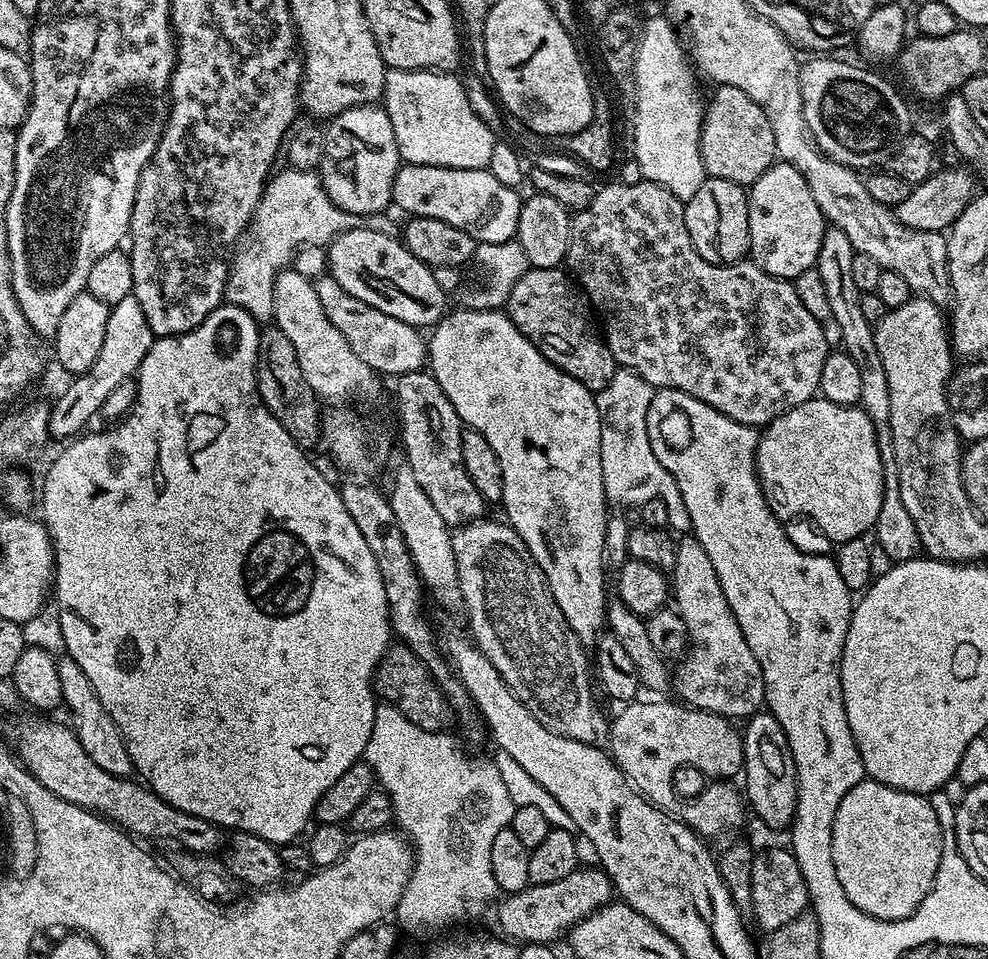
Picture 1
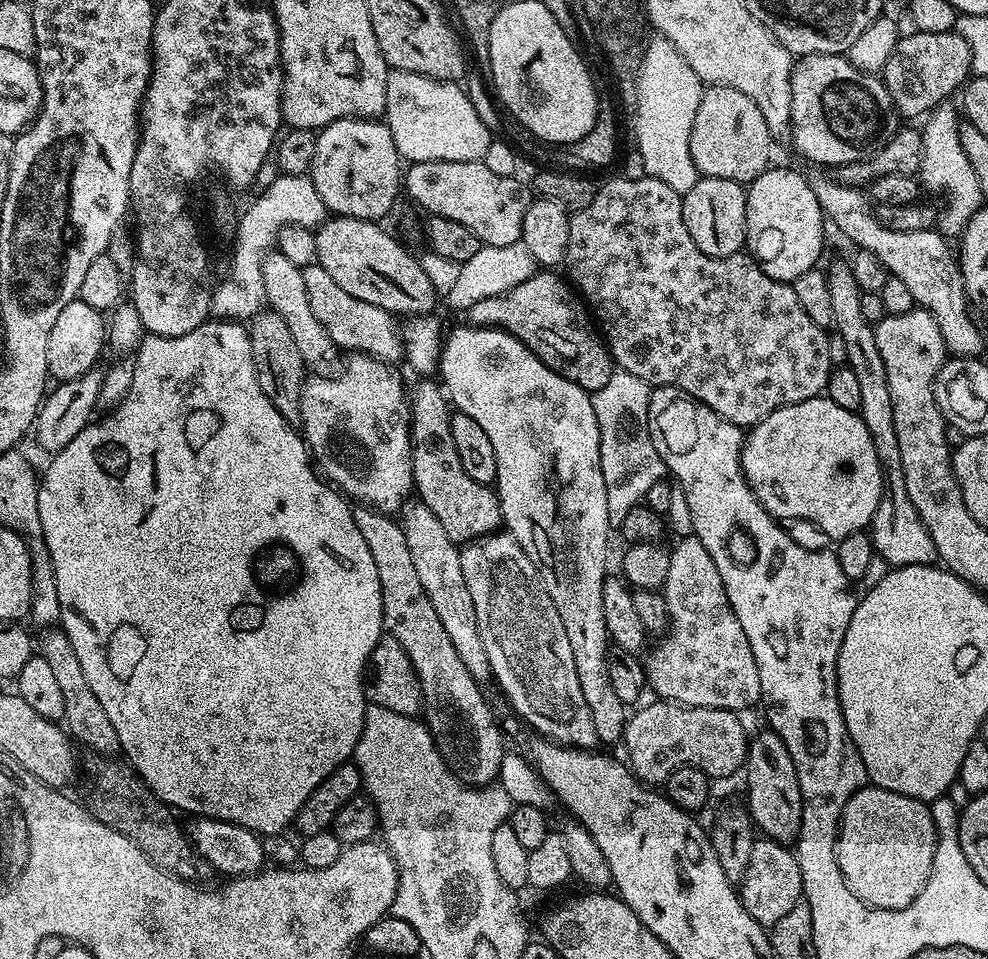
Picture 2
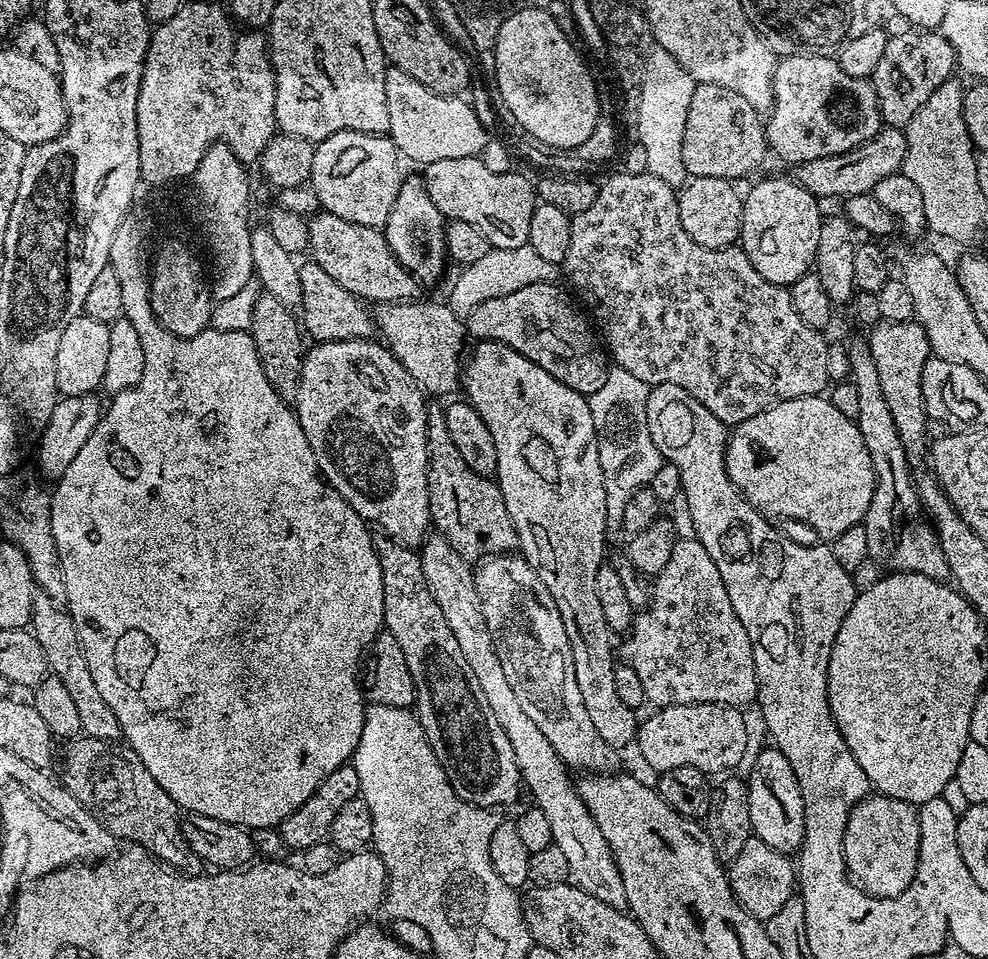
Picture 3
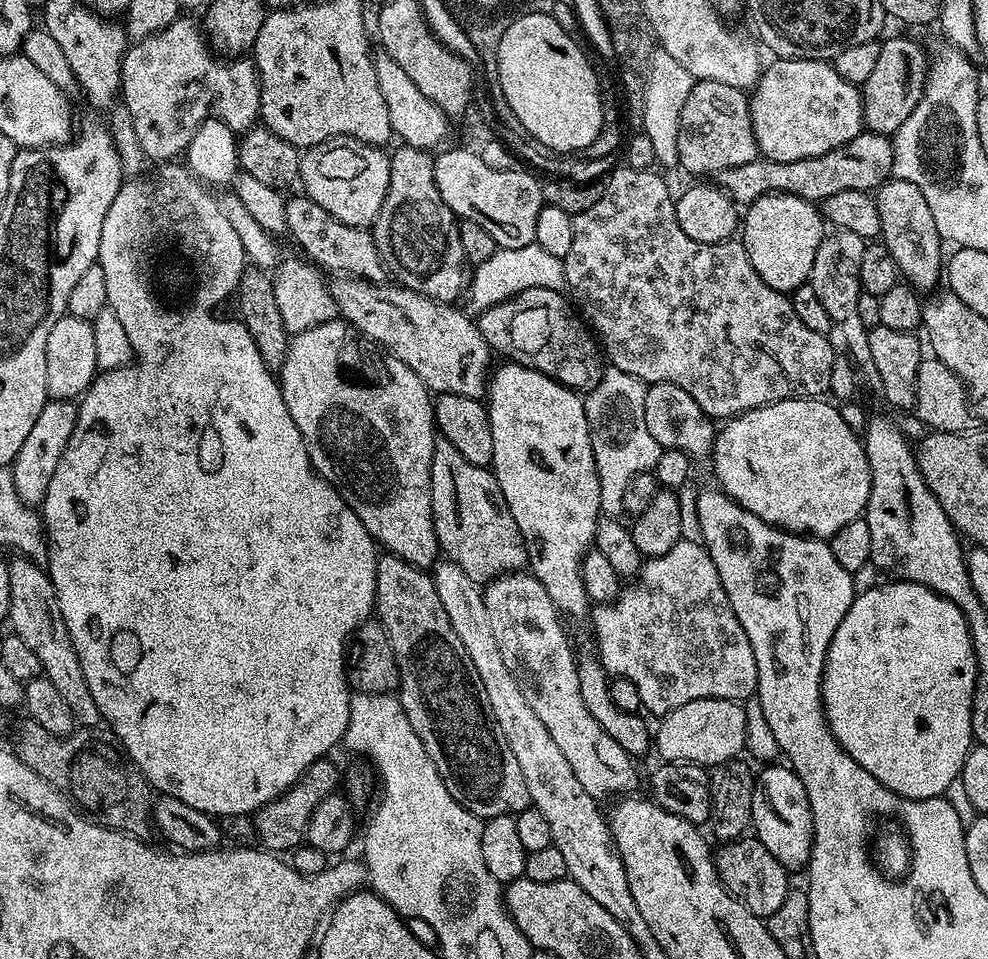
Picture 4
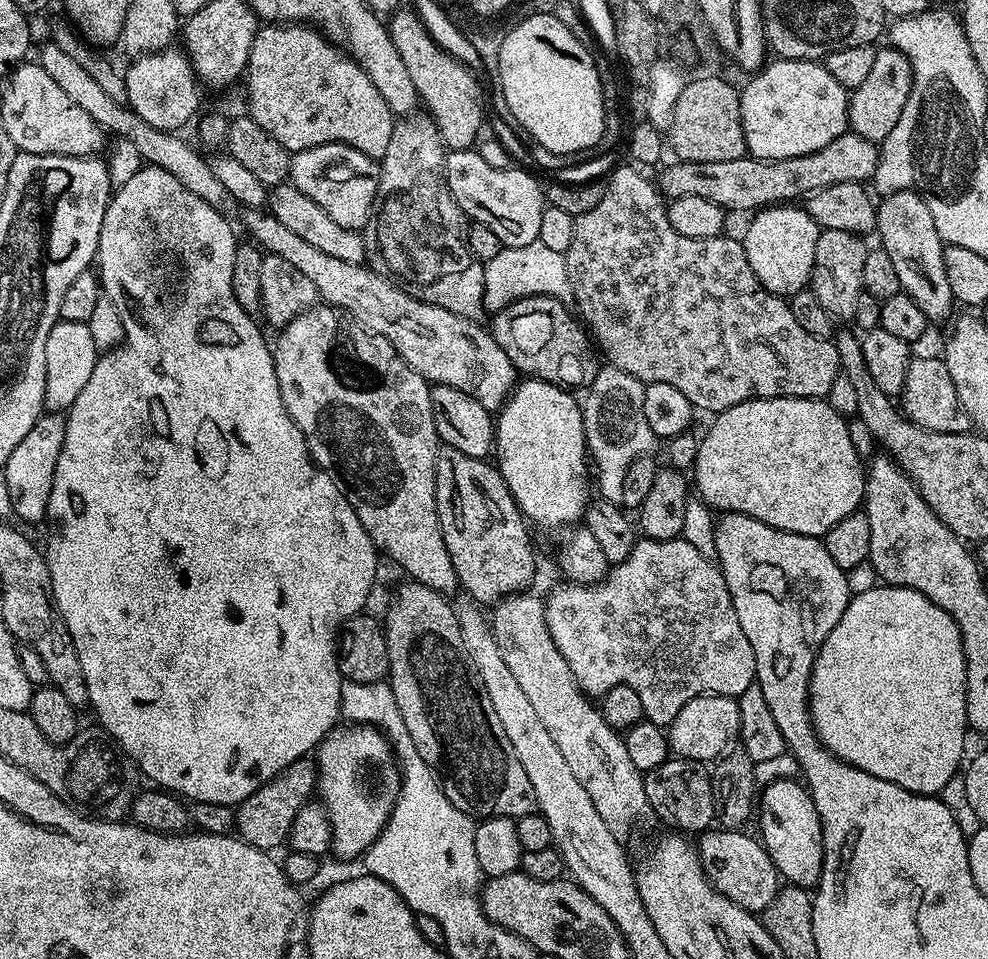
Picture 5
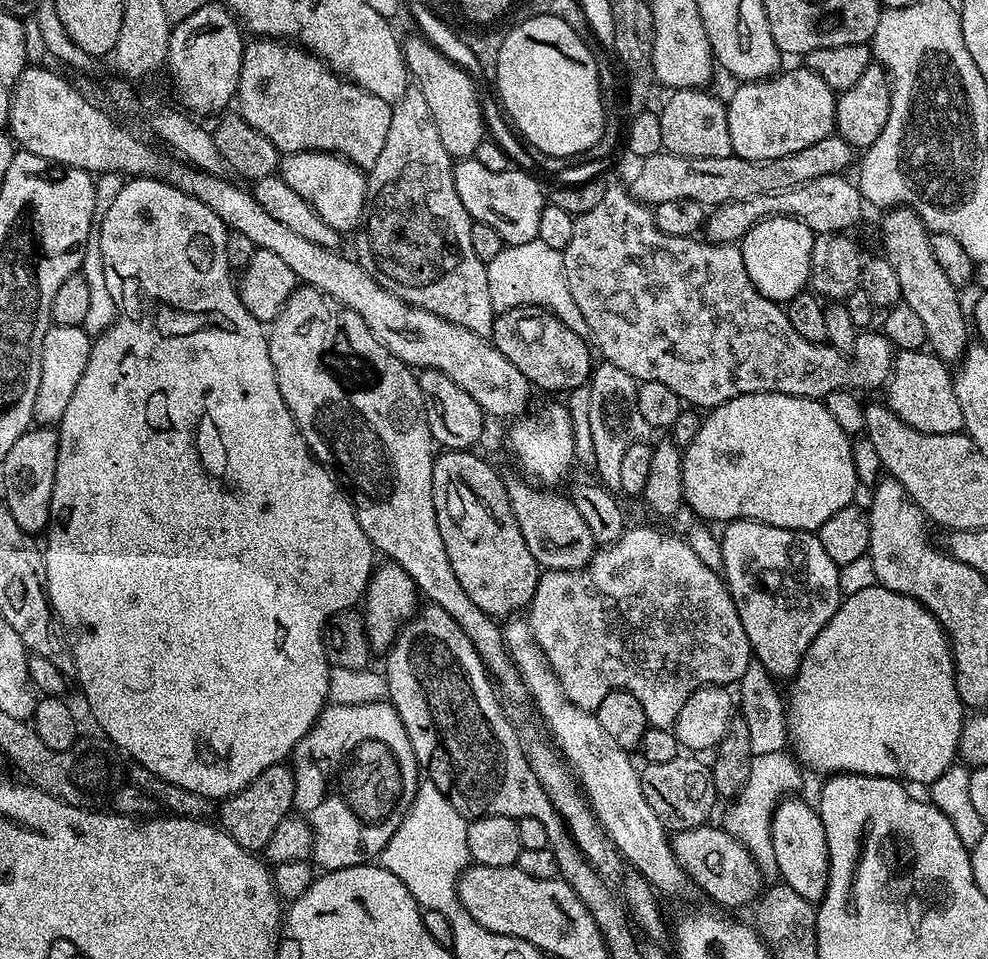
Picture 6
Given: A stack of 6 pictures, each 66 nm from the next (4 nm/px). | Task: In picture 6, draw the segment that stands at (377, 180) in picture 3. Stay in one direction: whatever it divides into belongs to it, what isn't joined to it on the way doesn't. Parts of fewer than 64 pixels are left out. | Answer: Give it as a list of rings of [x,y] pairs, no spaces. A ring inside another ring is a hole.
[[[290,152],[281,155],[278,175],[326,222],[326,226],[334,226],[341,234],[355,233],[360,221],[364,218],[364,203],[368,193],[368,177],[365,169],[357,168],[343,156],[335,156],[333,152]]]

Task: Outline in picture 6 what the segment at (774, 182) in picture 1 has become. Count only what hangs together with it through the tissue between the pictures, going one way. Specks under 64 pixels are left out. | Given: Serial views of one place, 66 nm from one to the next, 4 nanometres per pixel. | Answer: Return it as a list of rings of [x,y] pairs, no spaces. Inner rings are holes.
[[[768,216],[744,235],[738,247],[742,262],[746,262],[746,274],[750,274],[750,282],[754,282],[756,289],[766,298],[787,302],[809,287],[814,242],[814,233],[802,221],[793,216]]]

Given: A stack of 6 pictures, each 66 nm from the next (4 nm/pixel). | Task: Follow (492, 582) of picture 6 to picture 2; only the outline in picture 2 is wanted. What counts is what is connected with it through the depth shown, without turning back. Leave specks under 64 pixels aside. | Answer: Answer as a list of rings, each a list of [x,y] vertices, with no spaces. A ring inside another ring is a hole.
[[[432,378],[417,380],[420,381],[410,388],[412,483],[415,495],[431,510],[434,518],[442,522],[442,530],[450,534],[457,546],[478,540],[481,536],[491,536],[502,524],[500,497],[489,485],[474,482],[474,478],[462,470],[462,461],[458,459],[458,450],[450,435],[453,409],[443,387]]]

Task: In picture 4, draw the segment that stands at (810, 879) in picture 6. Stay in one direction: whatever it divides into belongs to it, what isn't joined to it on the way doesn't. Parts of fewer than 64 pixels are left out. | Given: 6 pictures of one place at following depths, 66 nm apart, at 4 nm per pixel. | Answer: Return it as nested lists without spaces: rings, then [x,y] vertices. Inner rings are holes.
[[[776,762],[761,767],[756,776],[750,828],[755,839],[760,840],[784,868],[803,869],[812,856],[812,807],[810,798],[806,798],[806,786],[802,786],[798,774],[791,767],[781,764]]]

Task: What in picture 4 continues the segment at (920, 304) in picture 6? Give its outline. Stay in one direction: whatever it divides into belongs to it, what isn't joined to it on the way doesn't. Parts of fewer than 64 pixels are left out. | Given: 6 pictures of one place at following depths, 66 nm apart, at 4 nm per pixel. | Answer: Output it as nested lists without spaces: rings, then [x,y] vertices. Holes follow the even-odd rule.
[[[893,177],[881,184],[874,195],[878,206],[880,238],[893,255],[901,277],[916,291],[933,291],[938,286],[939,278],[941,281],[944,270],[944,244],[922,190],[914,182]]]

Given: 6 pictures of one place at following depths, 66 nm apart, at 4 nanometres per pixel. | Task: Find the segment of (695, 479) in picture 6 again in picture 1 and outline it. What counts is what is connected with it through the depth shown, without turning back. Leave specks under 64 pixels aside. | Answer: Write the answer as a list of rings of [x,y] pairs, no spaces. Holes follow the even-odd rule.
[[[813,398],[774,418],[760,432],[756,474],[760,478],[760,489],[777,517],[809,516],[833,545],[867,537],[875,529],[884,497],[884,467],[876,441],[876,427],[859,406]]]

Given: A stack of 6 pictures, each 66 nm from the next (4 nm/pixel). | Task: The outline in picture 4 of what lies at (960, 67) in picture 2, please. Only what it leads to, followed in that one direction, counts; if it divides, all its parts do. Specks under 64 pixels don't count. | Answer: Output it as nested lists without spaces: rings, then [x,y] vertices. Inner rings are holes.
[[[900,36],[883,41],[880,44],[878,63],[862,86],[865,129],[887,137],[898,131],[902,122],[906,122],[906,118],[914,114],[914,108],[922,98],[929,67],[930,56],[927,56],[914,41],[903,40]]]

